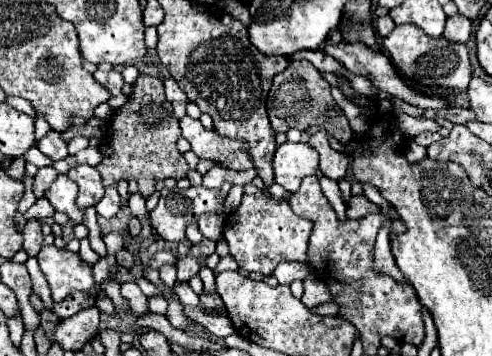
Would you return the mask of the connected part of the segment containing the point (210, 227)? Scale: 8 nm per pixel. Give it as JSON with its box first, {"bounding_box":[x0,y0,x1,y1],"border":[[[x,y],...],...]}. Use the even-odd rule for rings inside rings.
{"bounding_box":[199,215,223,241],"border":[[[203,215],[199,221],[199,231],[203,237],[211,239],[211,241],[219,241],[221,239],[221,231],[223,231],[223,219],[217,219],[217,215]]]}

